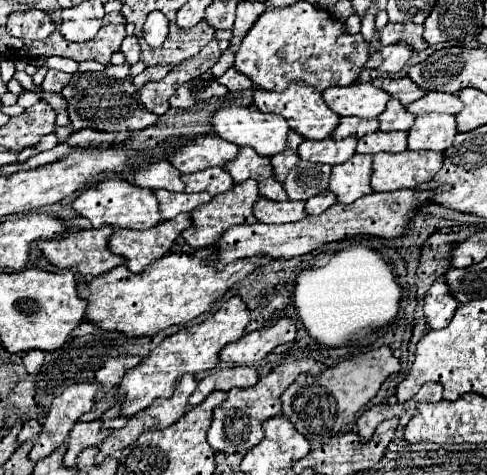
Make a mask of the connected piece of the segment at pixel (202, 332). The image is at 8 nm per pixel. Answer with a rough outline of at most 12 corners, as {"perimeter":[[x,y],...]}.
{"perimeter":[[240,297],[166,337],[120,383],[120,415],[172,397],[182,375],[216,367],[250,311]]}

